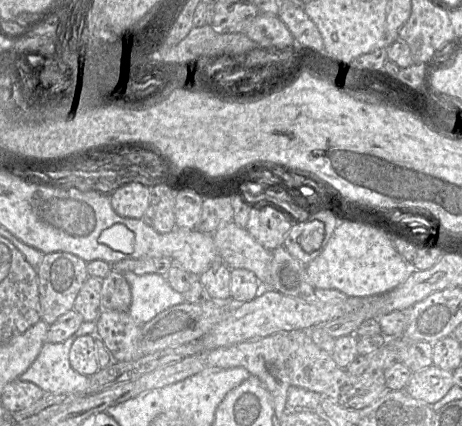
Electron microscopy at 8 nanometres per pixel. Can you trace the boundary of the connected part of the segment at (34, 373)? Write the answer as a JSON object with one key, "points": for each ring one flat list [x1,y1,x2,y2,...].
{"points":[[83,321,79,329,64,342,45,343,38,357,18,379,37,385,45,394,86,394,89,387,89,377,79,374,71,367,69,353,73,342,78,337,90,335,95,329,96,321]]}

